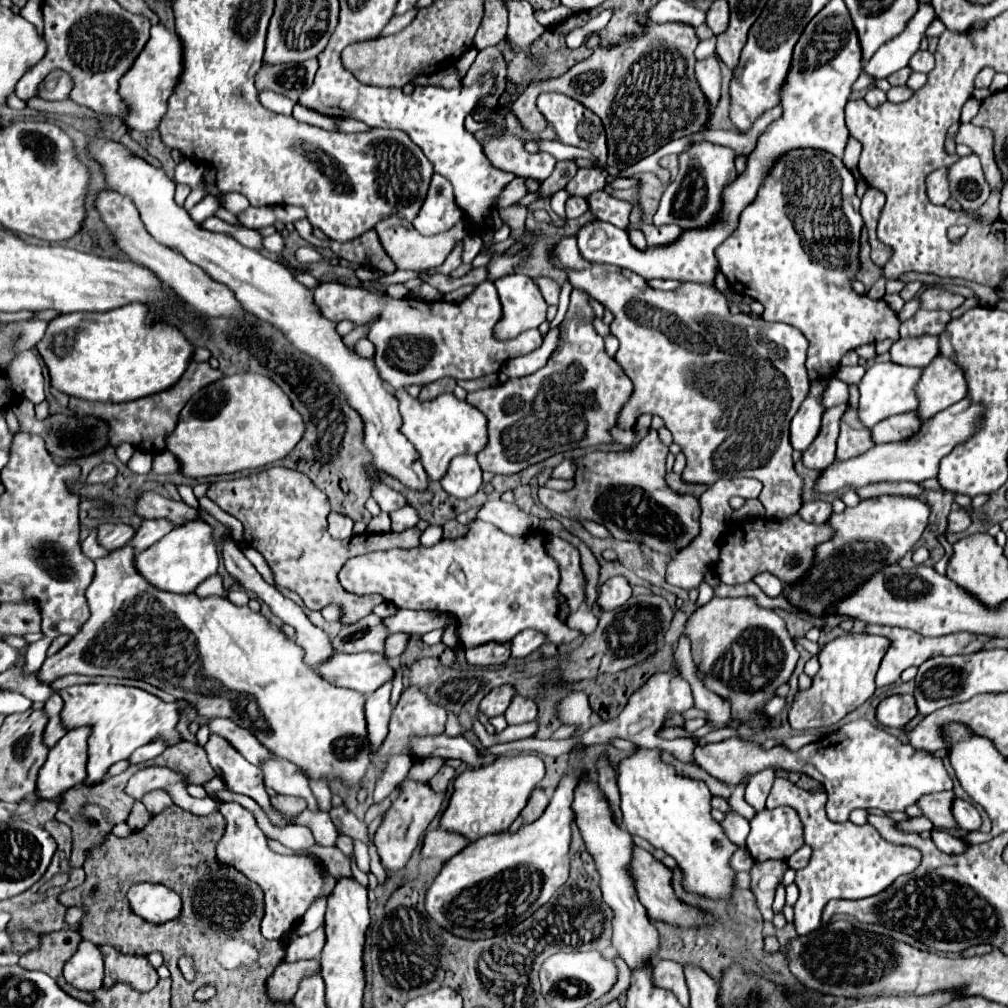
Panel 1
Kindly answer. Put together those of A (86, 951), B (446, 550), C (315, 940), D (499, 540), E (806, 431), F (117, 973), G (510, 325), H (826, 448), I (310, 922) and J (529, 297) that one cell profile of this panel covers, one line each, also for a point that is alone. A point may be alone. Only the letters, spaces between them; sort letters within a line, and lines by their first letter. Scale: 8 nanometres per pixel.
A
B D
C
E
F
G J
H
I

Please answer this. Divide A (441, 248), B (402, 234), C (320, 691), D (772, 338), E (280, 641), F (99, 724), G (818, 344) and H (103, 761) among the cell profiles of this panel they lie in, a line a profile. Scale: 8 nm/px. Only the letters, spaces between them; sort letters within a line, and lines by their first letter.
A B
C E
D
F H
G

